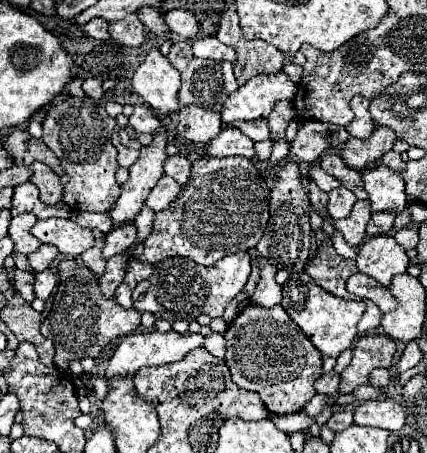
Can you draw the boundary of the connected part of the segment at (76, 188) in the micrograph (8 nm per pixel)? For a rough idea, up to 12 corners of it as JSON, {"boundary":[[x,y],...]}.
{"boundary":[[91,98],[47,110],[41,140],[69,174],[71,210],[107,212],[117,122]]}

